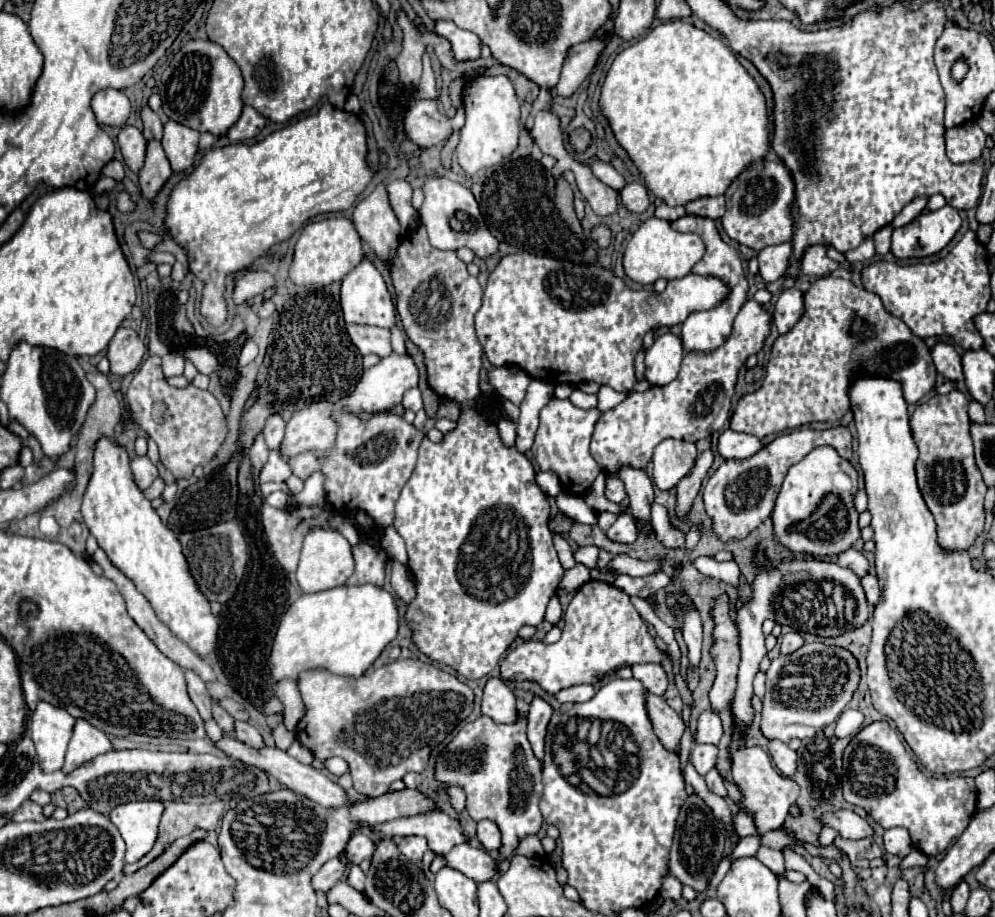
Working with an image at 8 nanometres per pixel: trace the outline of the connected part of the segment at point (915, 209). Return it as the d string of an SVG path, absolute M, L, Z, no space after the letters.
M917 197L917 199L913 199L893 221L891 221L891 225L893 227L903 227L905 223L909 223L909 221L913 221L917 215L921 215L923 213L923 209L925 209L925 205L927 205L927 197Z

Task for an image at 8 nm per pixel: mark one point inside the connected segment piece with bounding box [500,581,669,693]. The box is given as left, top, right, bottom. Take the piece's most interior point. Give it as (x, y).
(603, 632)

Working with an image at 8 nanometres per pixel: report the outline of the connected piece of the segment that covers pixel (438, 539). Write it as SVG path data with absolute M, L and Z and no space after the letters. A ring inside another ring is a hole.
M465 407L461 417L457 419L457 427L453 431L445 433L439 443L433 443L427 437L423 439L423 443L419 447L417 465L413 469L411 479L403 487L401 497L397 501L397 509L395 509L395 529L403 537L403 541L407 545L407 555L409 555L407 569L413 575L413 583L415 583L415 589L417 589L417 597L407 607L405 621L411 627L411 633L413 633L411 639L413 639L413 643L417 645L417 649L421 653L425 653L433 661L439 661L439 663L445 663L445 665L453 667L465 679L475 681L475 679L481 679L481 677L489 675L497 667L501 655L517 639L517 631L523 625L533 625L535 627L535 625L539 625L543 621L545 609L547 609L551 597L555 595L557 585L559 585L561 575L563 575L563 567L561 567L557 551L553 547L553 535L549 531L549 513L551 513L551 509L549 509L547 495L535 483L533 463L521 451L517 451L515 445L513 447L503 445L501 437L499 437L499 427L495 423L487 421L477 409Z

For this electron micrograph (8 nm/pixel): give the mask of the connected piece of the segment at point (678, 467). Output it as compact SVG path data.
M665 439L653 453L653 481L661 491L673 489L695 465L695 443Z

